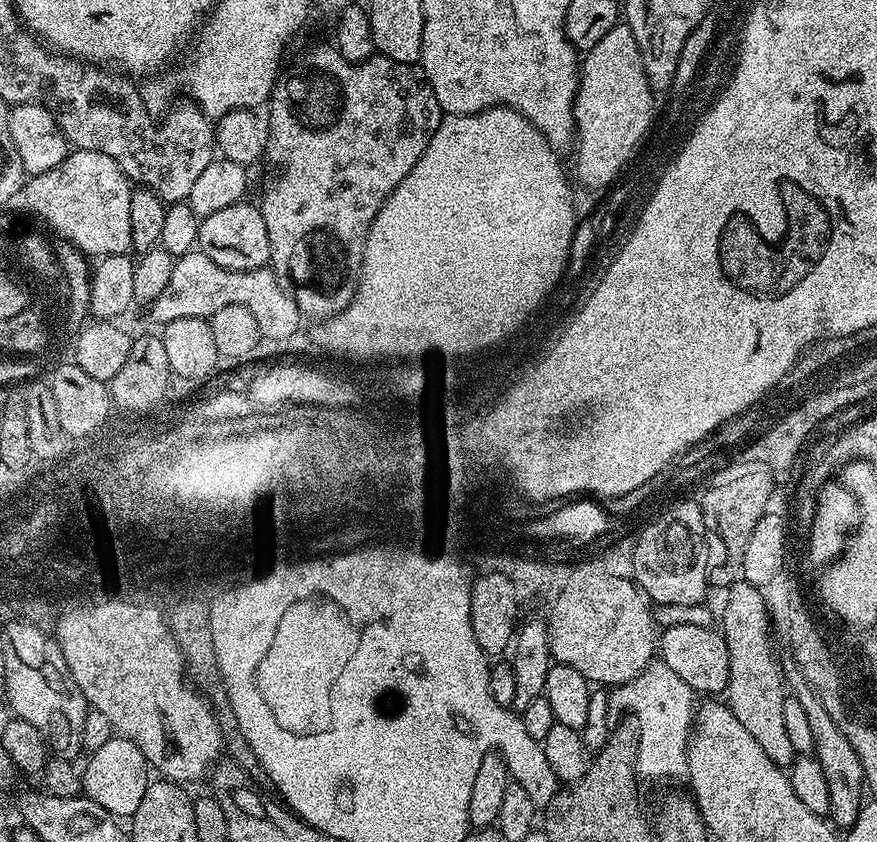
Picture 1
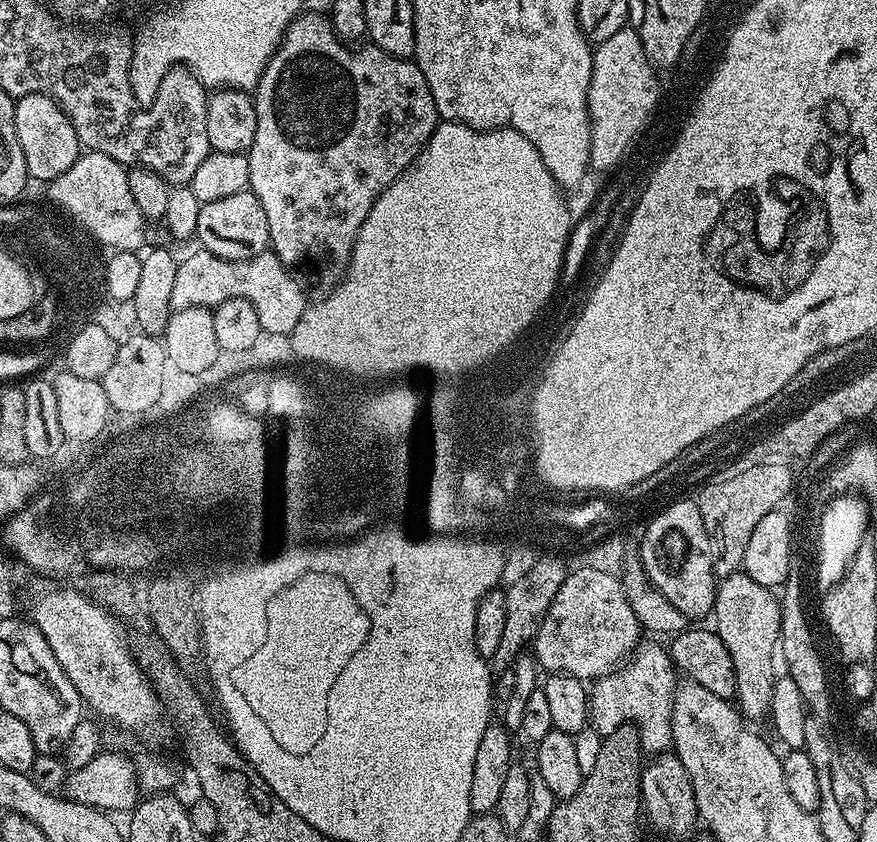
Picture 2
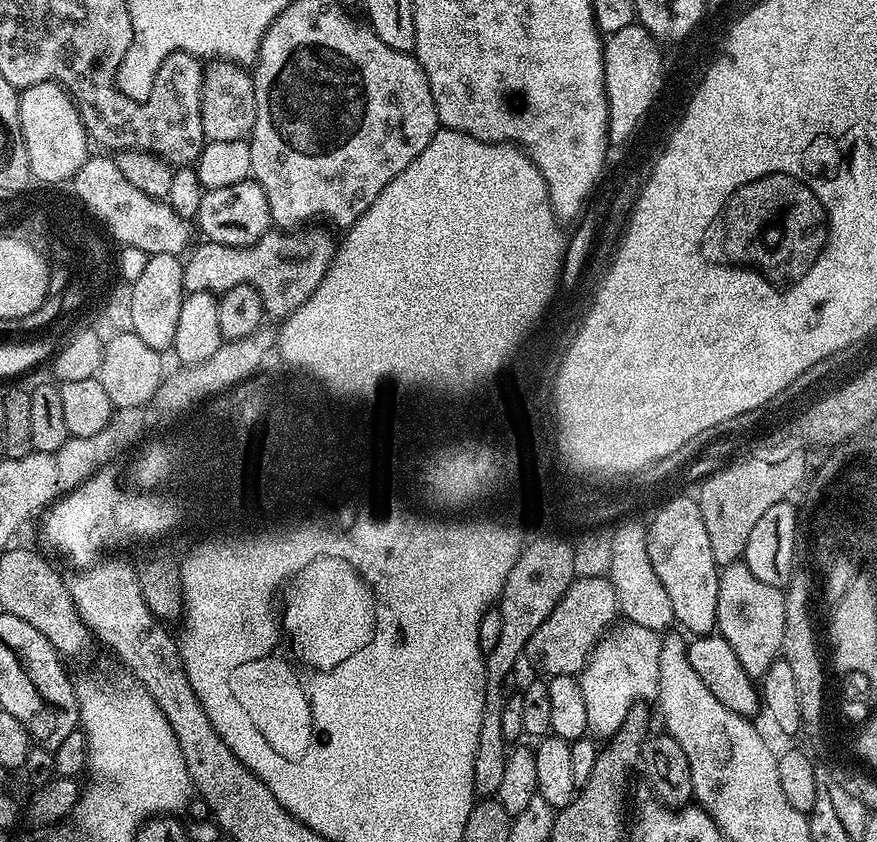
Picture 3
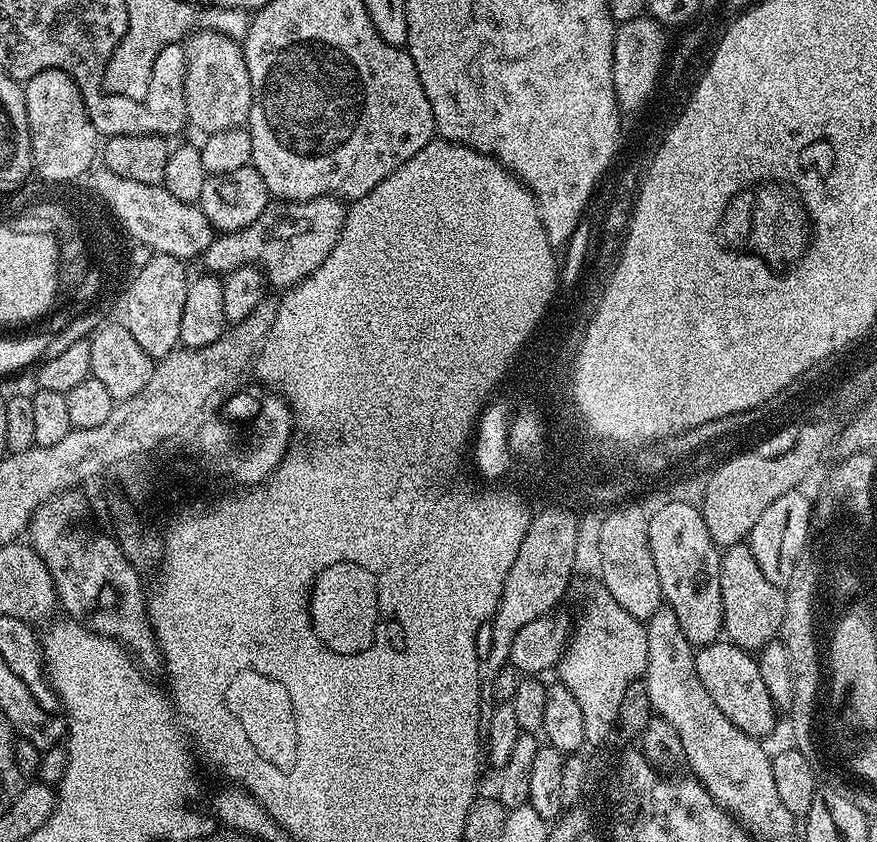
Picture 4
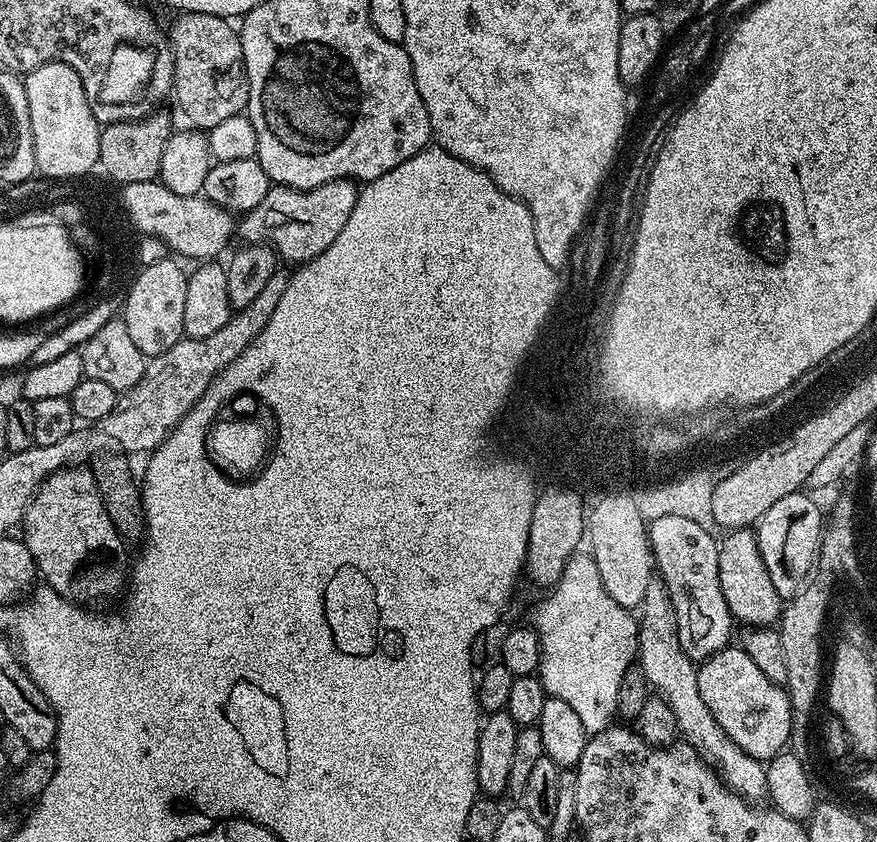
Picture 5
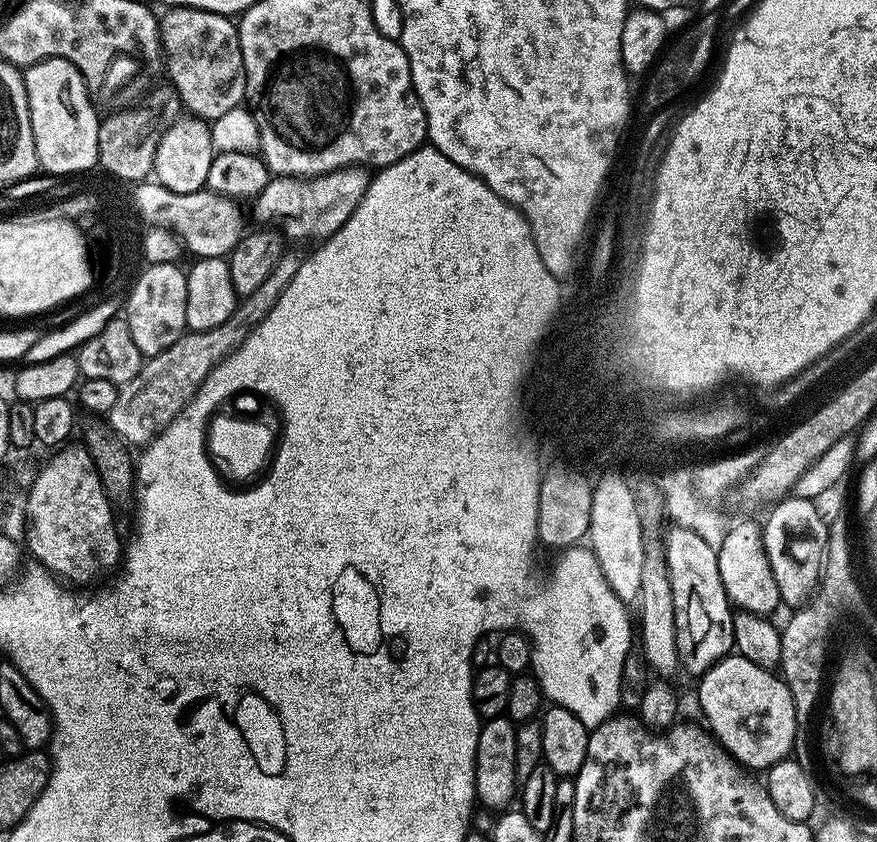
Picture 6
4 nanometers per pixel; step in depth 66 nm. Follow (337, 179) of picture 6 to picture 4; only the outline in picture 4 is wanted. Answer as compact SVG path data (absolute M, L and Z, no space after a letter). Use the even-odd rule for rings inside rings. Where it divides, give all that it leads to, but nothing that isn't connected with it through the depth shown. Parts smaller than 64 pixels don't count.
M319 196L314 200L272 202L268 209L241 232L225 232L217 235L206 246L202 263L212 274L227 274L243 264L254 264L264 273L267 283L279 290L289 290L301 284L326 258L338 242L344 229L345 201L335 196Z

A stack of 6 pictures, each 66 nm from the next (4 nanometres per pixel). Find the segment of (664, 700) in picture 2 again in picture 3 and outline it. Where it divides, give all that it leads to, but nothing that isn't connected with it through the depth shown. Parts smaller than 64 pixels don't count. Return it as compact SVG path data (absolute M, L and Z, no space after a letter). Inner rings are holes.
M620 622L607 635L596 641L595 648L578 673L589 722L619 722L626 718L633 704L647 701L647 696L652 698L657 695L661 639L661 633L646 630L646 626Z

